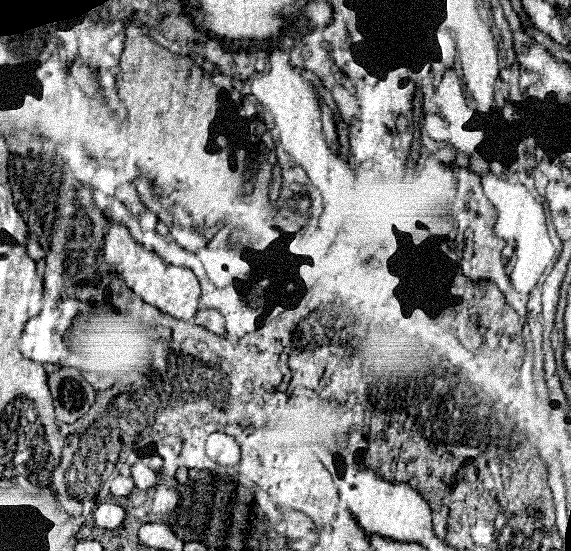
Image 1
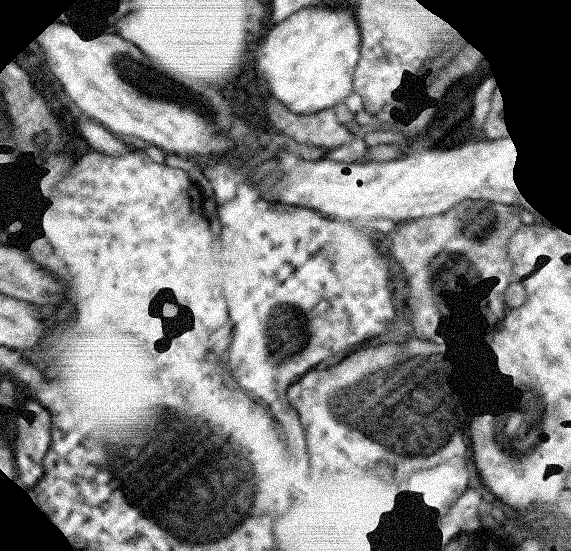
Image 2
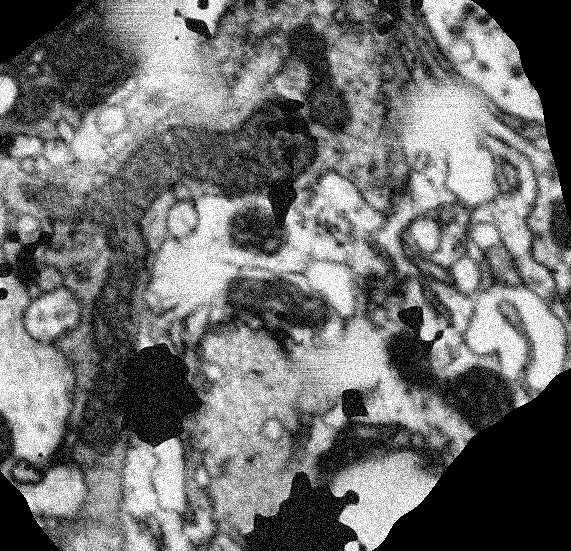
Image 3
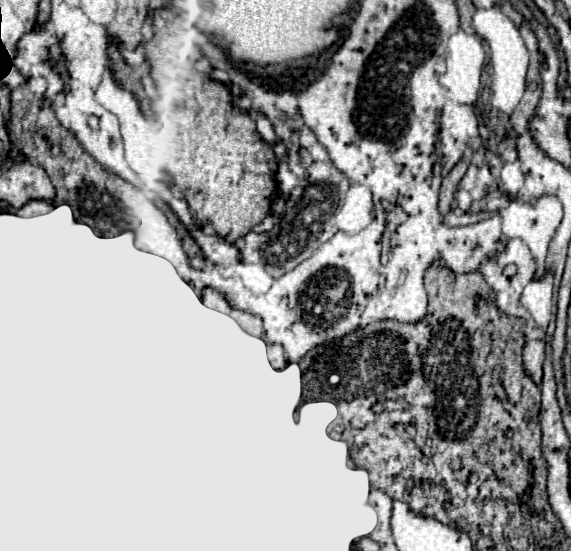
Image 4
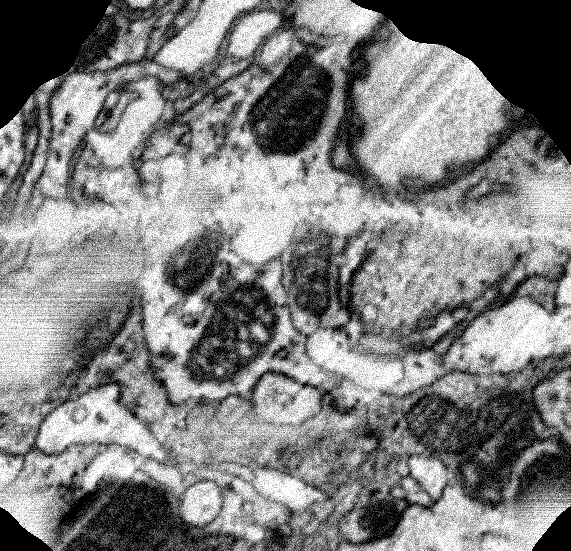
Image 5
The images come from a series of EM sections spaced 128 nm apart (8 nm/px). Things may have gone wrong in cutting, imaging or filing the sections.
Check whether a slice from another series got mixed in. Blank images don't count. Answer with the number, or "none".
2

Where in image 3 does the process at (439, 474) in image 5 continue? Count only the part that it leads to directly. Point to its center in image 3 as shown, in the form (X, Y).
(47, 316)

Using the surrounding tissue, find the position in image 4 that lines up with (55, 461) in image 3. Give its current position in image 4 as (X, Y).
(39, 182)

